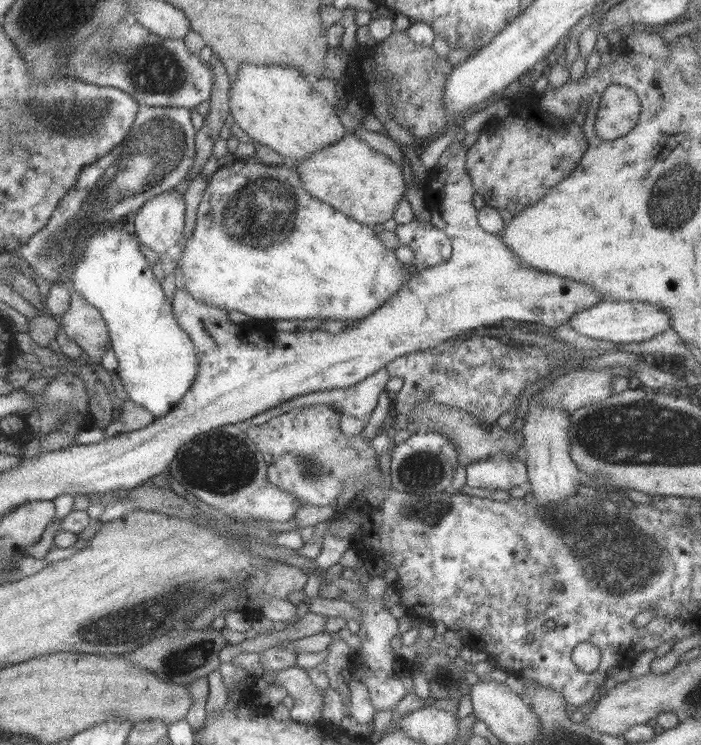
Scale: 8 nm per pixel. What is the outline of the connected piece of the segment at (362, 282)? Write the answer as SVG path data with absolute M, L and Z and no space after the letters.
M241 157L231 161L231 165L218 167L210 176L209 183L203 191L201 202L199 202L195 224L193 230L187 238L179 244L181 247L180 258L177 259L178 266L175 269L177 283L180 283L189 291L189 295L201 303L219 307L226 312L236 310L247 317L263 320L269 324L274 320L290 320L298 322L302 320L315 320L321 318L325 322L335 318L335 320L345 320L347 325L363 320L367 314L385 304L399 288L407 284L407 278L411 276L408 266L395 259L395 254L391 249L387 249L373 232L372 226L361 224L335 210L333 207L321 202L309 195L299 181L297 169L288 163L283 165L267 165L261 163L257 157Z

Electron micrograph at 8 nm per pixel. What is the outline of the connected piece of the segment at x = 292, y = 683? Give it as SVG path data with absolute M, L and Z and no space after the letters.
M295 665L292 667L283 668L283 670L277 670L277 672L272 672L273 678L272 684L269 684L264 678L263 681L267 685L281 686L285 688L285 692L288 696L293 699L293 706L289 712L289 718L295 722L303 724L323 724L323 719L321 719L321 708L323 708L323 693L322 690L311 684L311 676L309 672L303 670L302 668L297 668Z

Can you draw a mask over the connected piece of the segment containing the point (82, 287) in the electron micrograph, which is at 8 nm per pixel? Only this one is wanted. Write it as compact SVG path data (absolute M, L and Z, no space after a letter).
M105 224L101 230L98 229L84 239L81 257L70 264L62 279L70 283L75 292L79 292L103 317L118 362L115 371L120 378L123 392L129 400L148 410L153 417L161 418L179 404L183 394L193 384L199 357L193 341L175 321L172 303L167 301L160 283L153 277L152 266L141 255L138 243L133 234Z

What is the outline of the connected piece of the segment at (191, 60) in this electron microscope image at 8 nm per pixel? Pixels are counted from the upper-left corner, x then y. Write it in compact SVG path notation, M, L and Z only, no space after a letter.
M130 21L114 25L103 39L93 34L81 42L69 58L69 68L87 84L110 86L129 94L140 107L195 108L209 100L213 84L209 63L201 64L198 55L189 54L181 39L157 37Z

